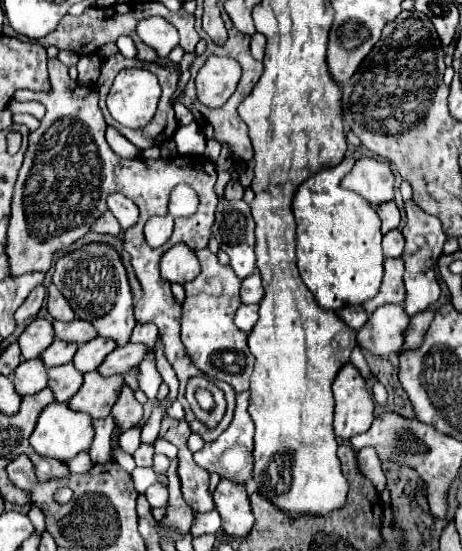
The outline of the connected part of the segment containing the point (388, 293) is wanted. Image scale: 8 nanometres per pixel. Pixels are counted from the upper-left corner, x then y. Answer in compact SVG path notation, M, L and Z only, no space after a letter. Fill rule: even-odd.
M385 259L385 277L381 283L379 293L363 303L367 313L373 313L377 307L385 303L403 305L405 287L403 287L403 259Z

